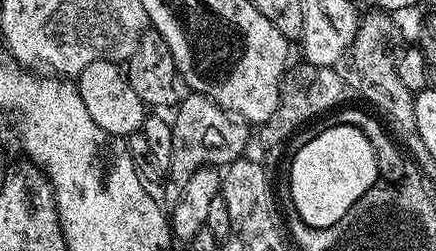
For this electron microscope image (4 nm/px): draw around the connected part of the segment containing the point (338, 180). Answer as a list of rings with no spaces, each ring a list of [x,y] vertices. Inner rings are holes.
[[[337,125],[336,128],[326,129],[325,133],[319,133],[310,143],[297,149],[297,153],[290,156],[289,162],[292,199],[297,213],[309,226],[327,227],[340,221],[350,207],[380,178],[373,145],[366,140],[361,129],[349,125]]]

